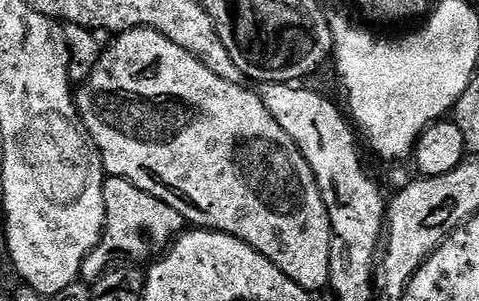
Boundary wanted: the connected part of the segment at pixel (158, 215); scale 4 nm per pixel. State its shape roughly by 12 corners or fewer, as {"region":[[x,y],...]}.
{"region":[[106,177],[105,232],[81,265],[89,284],[105,254],[148,263],[175,238],[173,209]]}

